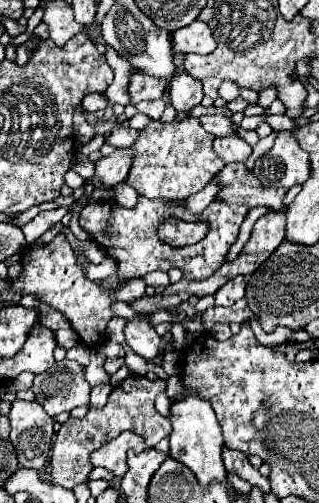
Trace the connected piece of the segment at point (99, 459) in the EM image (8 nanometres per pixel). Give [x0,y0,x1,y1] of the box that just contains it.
[90,431,144,477]

